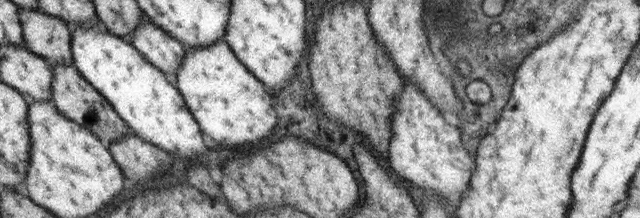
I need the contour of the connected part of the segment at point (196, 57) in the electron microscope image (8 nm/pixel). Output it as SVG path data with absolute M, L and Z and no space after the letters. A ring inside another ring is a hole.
M226 39L203 48L190 47L179 72L178 87L199 120L203 132L229 149L248 150L264 144L278 124L268 85L240 60Z

